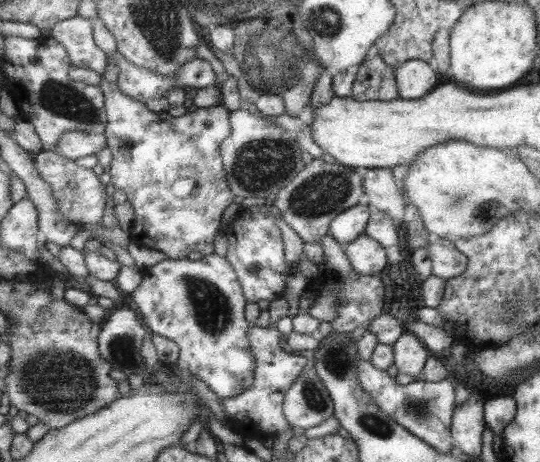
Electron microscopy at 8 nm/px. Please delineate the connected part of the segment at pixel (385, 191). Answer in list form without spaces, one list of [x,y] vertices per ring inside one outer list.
[[[368,169],[364,171],[363,188],[369,197],[368,204],[371,208],[377,208],[381,212],[388,214],[389,218],[395,220],[397,224],[405,220],[405,207],[407,206],[407,199],[402,194],[401,185],[399,181],[393,177],[392,169]]]

